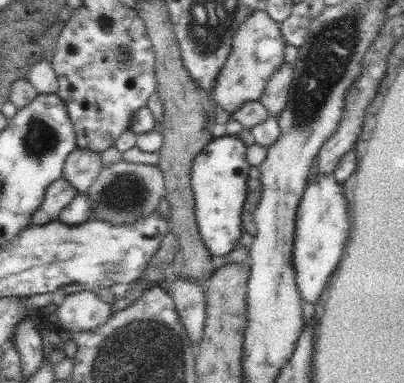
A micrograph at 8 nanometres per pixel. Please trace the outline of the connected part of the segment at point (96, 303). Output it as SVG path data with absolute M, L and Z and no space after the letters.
M95 291L74 292L65 296L63 303L56 308L56 312L62 329L73 330L73 332L99 328L112 315L111 304L101 299Z

